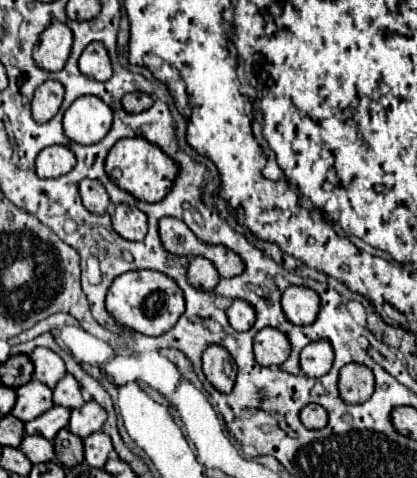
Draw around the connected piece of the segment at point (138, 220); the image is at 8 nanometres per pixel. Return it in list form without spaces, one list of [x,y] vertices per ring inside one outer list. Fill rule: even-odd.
[[[116,205],[116,213],[112,215],[112,229],[128,241],[142,241],[148,231],[146,221],[148,219],[140,209],[128,205]]]

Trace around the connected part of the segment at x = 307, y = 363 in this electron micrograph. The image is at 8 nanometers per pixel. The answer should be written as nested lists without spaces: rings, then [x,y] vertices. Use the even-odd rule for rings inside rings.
[[[316,341],[316,343],[310,343],[302,349],[300,369],[306,377],[318,379],[330,371],[332,359],[334,359],[334,353],[332,353],[330,343],[328,341]]]

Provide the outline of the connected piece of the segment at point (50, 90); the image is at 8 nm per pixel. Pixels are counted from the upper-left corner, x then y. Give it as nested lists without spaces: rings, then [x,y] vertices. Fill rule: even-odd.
[[[58,81],[42,83],[32,99],[32,119],[36,123],[50,121],[62,105],[62,97],[64,97],[64,87]]]

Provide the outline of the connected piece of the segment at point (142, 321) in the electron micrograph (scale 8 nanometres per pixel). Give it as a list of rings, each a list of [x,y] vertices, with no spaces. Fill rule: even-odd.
[[[128,271],[114,279],[112,287],[106,295],[106,311],[120,323],[132,331],[158,337],[166,333],[184,313],[184,297],[180,287],[158,271]]]

